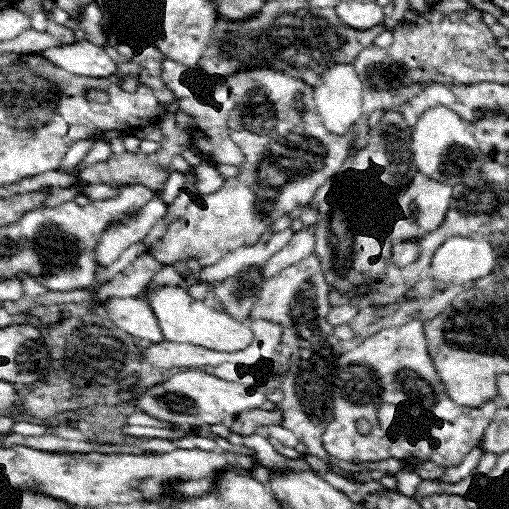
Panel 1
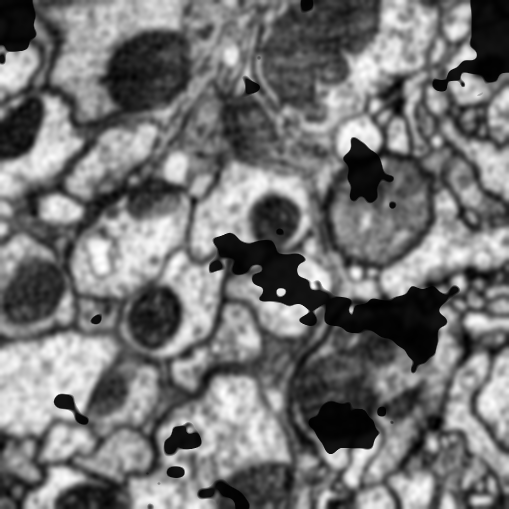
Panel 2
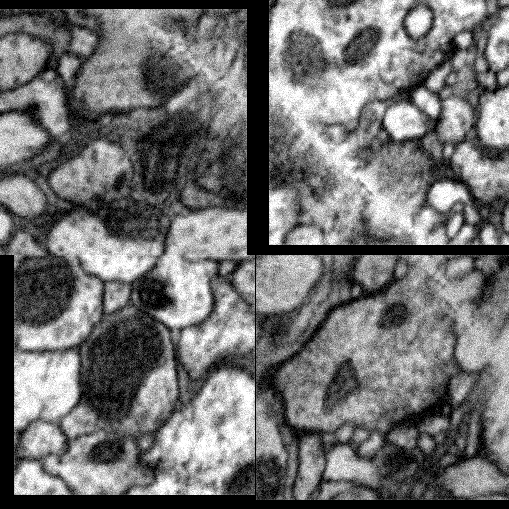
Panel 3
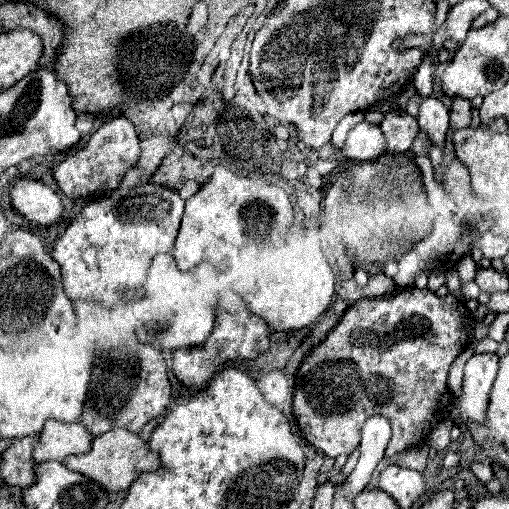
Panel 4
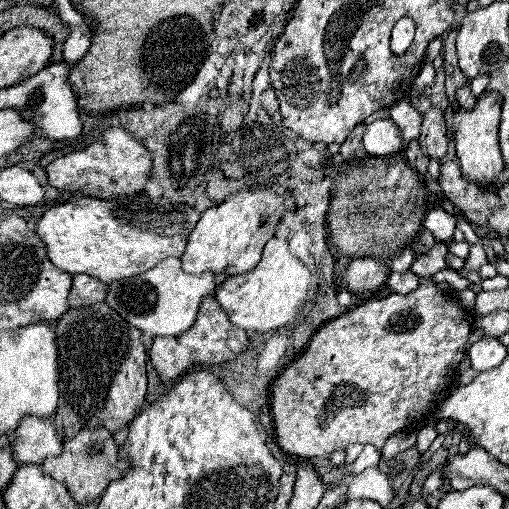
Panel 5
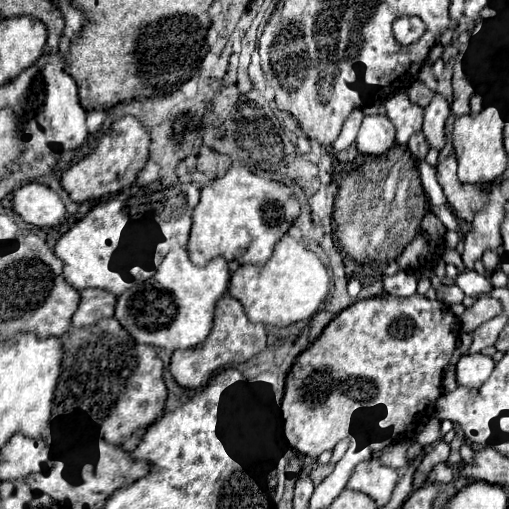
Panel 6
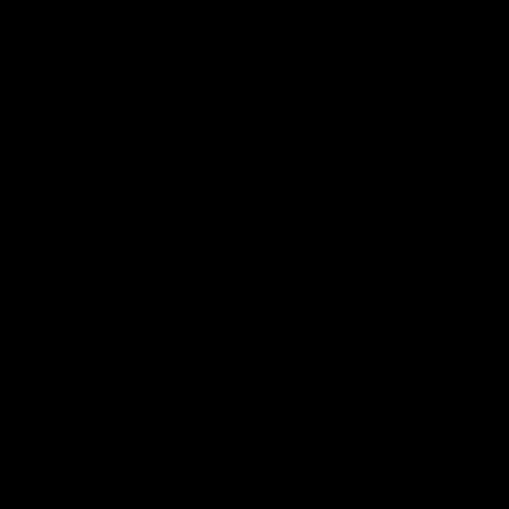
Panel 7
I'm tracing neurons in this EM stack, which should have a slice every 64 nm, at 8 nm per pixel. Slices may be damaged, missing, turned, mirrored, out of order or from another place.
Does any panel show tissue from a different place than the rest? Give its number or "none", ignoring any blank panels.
1

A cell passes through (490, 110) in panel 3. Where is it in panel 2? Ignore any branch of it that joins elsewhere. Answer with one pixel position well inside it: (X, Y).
(504, 172)

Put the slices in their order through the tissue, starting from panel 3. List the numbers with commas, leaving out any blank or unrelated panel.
3, 5, 6, 4, 2

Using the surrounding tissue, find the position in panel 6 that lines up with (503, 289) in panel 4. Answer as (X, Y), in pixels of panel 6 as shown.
(490, 297)

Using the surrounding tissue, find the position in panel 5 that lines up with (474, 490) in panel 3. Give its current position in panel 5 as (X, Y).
(466, 478)

